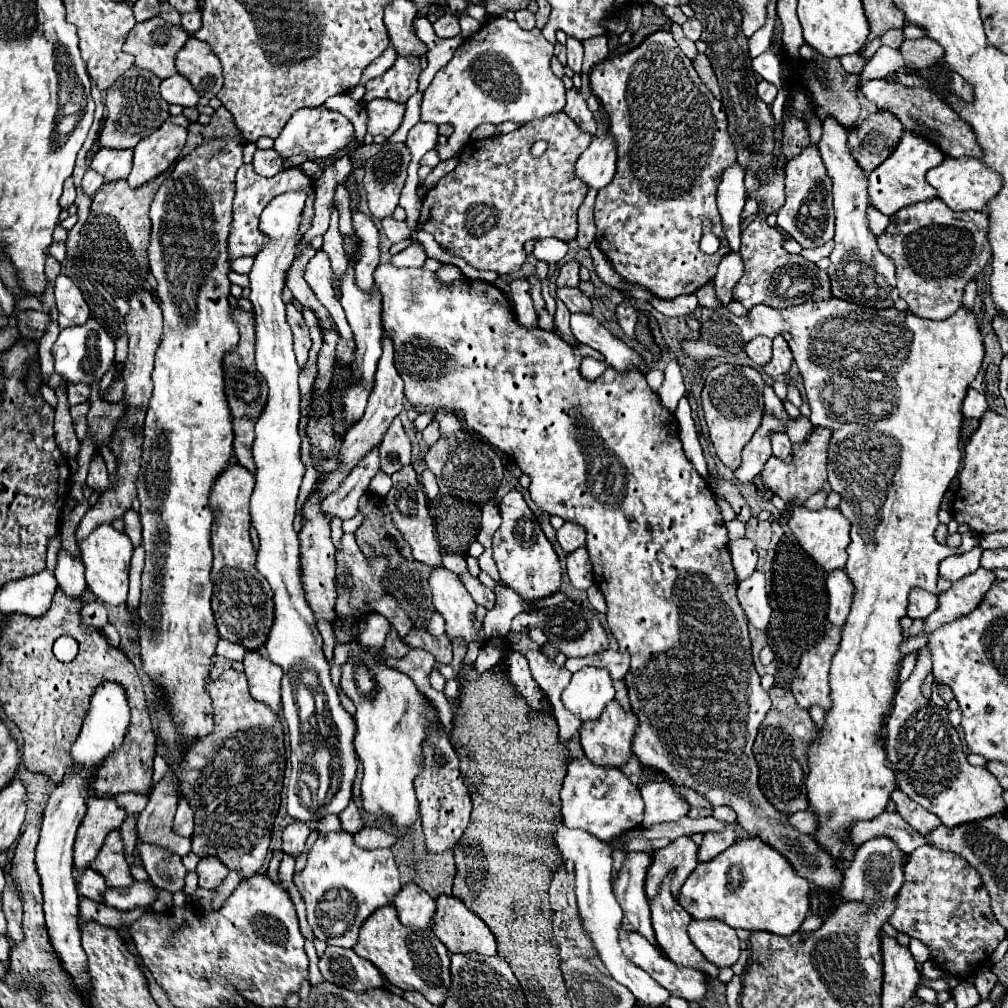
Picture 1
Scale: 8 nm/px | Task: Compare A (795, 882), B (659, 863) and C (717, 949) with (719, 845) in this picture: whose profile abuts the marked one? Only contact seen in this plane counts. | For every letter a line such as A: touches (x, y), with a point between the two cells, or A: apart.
A: touches (719, 852)
B: touches (697, 855)
C: apart

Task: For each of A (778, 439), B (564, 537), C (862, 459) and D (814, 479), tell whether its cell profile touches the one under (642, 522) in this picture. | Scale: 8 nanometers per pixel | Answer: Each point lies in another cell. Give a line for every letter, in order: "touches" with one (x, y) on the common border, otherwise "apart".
A: apart
B: touches (580, 526)
C: touches (828, 854)
D: apart

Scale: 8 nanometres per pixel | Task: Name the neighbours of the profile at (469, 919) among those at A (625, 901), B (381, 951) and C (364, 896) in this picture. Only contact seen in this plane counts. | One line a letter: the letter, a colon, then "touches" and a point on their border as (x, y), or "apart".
A: apart
B: touches (440, 941)
C: apart

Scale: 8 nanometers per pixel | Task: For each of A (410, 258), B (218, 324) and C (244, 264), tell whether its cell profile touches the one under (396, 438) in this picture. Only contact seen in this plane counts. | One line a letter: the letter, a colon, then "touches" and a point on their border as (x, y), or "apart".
A: apart
B: apart
C: apart

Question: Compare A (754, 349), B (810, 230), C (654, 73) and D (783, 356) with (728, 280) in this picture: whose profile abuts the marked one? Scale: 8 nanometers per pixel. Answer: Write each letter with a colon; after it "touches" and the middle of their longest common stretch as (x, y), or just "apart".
A: apart
B: apart
C: touches (718, 265)
D: apart

